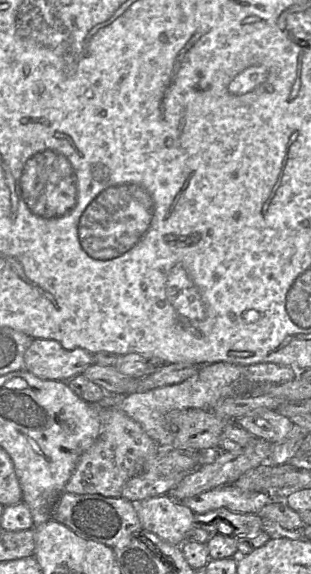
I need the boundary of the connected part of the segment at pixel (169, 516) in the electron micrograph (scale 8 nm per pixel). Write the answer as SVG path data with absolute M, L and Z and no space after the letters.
M170 495L155 496L145 499L137 505L137 514L142 529L156 534L159 538L172 545L181 545L185 542L187 532L193 528L195 513L182 502L173 499Z

